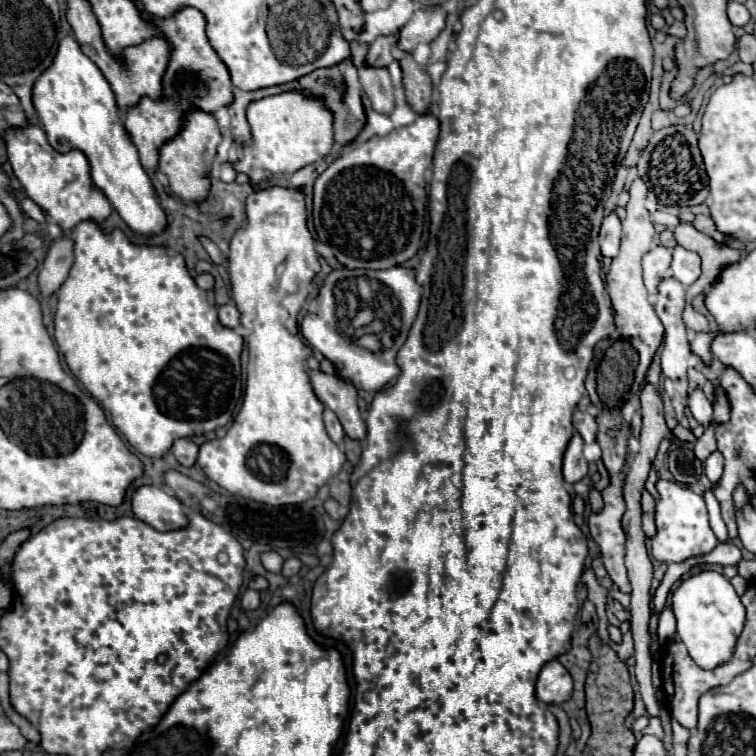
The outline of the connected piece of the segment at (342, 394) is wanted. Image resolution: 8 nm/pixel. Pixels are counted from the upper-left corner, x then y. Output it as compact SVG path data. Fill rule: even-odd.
M309 370L309 380L319 402L339 416L347 436L357 440L365 438L365 422L358 407L358 391L351 386L351 382L321 370Z

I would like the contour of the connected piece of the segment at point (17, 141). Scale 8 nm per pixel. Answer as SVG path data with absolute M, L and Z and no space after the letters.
M31 124L27 128L7 130L5 142L7 142L7 154L13 166L13 172L19 178L21 186L25 188L27 196L37 206L41 206L47 218L55 222L61 230L67 232L75 228L77 222L83 222L83 220L91 220L99 224L111 214L111 204L91 184L89 162L83 152L79 150L71 150L67 154L55 152L51 144L47 142L43 128L31 126Z

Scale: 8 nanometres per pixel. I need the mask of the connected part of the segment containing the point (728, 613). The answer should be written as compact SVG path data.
M713 570L693 574L673 592L671 604L677 618L677 636L687 646L689 656L697 666L711 670L731 658L733 646L745 624L745 606L741 604L741 598L737 596L729 578Z

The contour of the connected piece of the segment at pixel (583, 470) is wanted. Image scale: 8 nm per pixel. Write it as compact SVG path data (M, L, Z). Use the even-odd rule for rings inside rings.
M573 434L563 458L563 478L565 482L575 484L585 476L587 476L587 460L583 456L583 440L579 438L579 434Z

